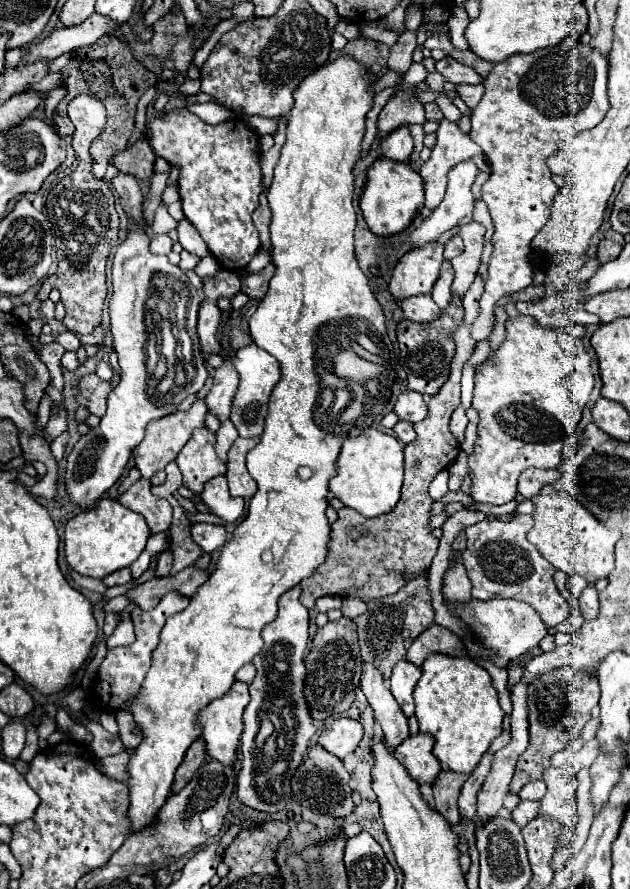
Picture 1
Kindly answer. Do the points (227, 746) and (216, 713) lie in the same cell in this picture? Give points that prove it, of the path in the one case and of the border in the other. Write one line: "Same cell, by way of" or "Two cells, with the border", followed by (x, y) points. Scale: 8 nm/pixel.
Same cell, by way of (223, 730)

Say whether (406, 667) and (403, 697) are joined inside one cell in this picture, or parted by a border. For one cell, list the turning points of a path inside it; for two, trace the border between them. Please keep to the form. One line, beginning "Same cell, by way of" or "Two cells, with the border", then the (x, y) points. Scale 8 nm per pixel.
Same cell, by way of (399, 671)

